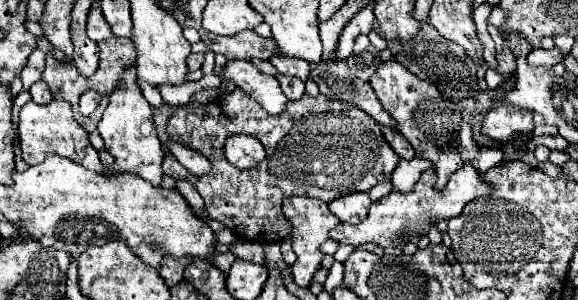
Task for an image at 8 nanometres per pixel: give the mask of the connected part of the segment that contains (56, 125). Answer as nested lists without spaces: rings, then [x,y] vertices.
[[[53,99],[47,105],[37,105],[33,101],[25,103],[19,111],[19,137],[21,137],[21,157],[27,165],[37,165],[45,159],[45,155],[57,153],[61,157],[67,157],[71,161],[77,161],[79,165],[95,171],[95,173],[105,173],[103,163],[99,161],[97,151],[89,143],[87,131],[75,121],[71,113],[71,105],[63,99]]]

